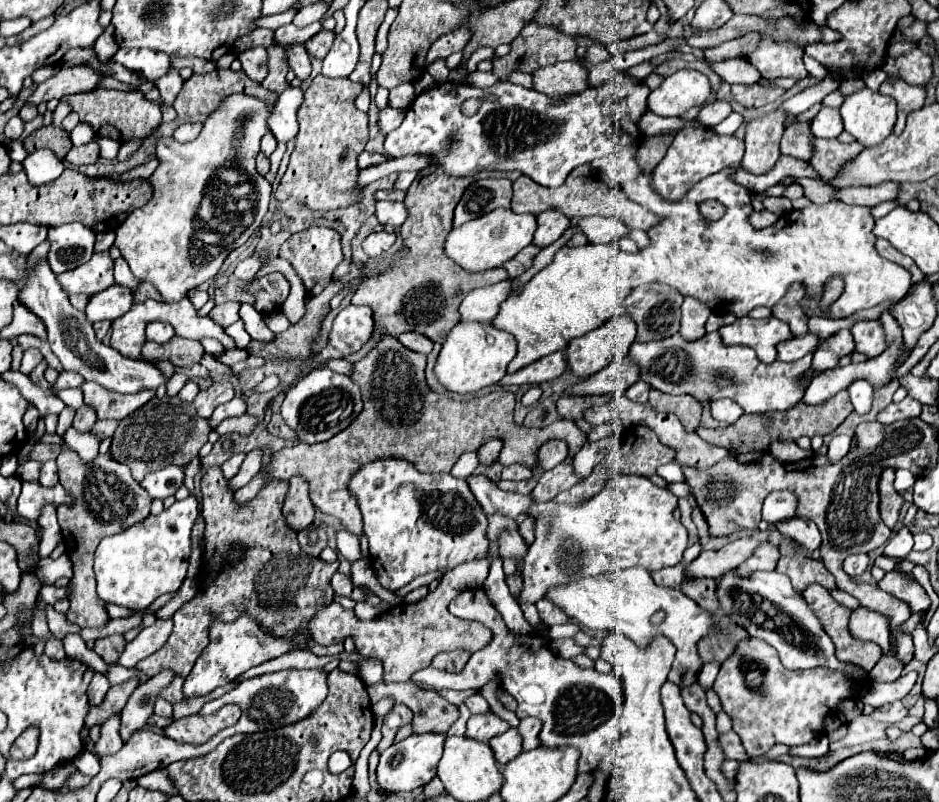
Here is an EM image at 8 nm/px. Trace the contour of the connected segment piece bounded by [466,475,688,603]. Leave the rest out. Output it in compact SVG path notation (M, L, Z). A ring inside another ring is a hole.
M470 475L466 483L486 515L498 513L518 517L526 511L536 517L536 541L532 543L522 569L524 591L520 593L520 601L524 603L536 603L552 585L586 575L620 571L628 567L642 567L652 573L662 567L678 565L688 543L686 527L672 515L678 505L678 497L656 487L648 477L614 477L598 495L578 507L556 505L550 501L532 505L530 495L506 493L486 475Z

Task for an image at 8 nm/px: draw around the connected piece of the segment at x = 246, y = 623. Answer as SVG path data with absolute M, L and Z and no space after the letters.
M240 617L234 623L212 623L210 645L202 651L194 669L186 677L184 687L182 687L184 697L188 699L188 697L208 695L216 687L228 685L238 675L246 673L248 669L252 669L264 661L270 661L282 653L288 653L290 649L306 649L306 647L308 647L308 643L306 643L304 635L296 635L294 639L276 639L276 637L264 633L250 617Z

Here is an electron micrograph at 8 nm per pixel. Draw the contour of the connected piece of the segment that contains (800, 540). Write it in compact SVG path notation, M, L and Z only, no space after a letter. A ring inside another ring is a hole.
M792 517L786 523L778 523L778 531L790 537L800 547L804 547L806 551L816 551L820 547L820 531L812 521Z

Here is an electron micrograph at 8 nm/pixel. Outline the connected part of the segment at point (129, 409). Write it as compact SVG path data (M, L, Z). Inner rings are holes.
M84 383L84 403L96 409L98 419L116 419L122 421L130 413L134 413L138 407L148 403L156 391L140 391L134 395L122 395L108 389L102 389L98 383Z

